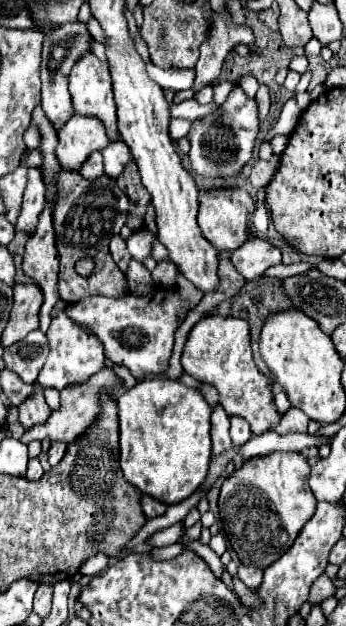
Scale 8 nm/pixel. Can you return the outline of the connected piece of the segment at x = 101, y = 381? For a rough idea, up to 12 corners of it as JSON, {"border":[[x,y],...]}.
{"border":[[103,368],[85,384],[67,386],[61,408],[19,440],[73,442],[99,416],[99,392],[121,382]]}

